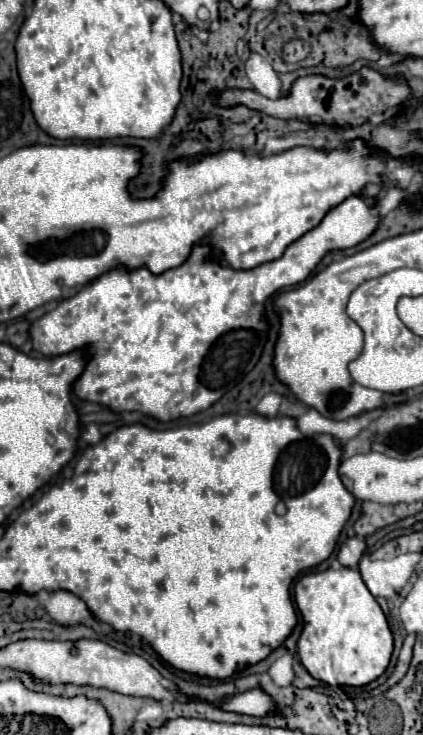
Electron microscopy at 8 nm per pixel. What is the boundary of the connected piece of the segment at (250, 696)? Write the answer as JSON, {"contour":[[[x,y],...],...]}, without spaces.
{"contour":[[[257,689],[245,691],[245,695],[235,695],[233,699],[229,699],[229,703],[223,703],[223,707],[225,711],[237,711],[245,715],[273,713],[273,703],[269,703],[269,699],[265,699],[265,695],[261,695],[261,691]]]}

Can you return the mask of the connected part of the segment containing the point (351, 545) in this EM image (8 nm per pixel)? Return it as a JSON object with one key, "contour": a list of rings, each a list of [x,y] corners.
{"contour":[[[351,537],[351,539],[347,539],[347,541],[339,547],[337,559],[339,559],[339,563],[345,565],[345,567],[357,567],[365,551],[367,551],[365,539],[361,539],[361,537]]]}

